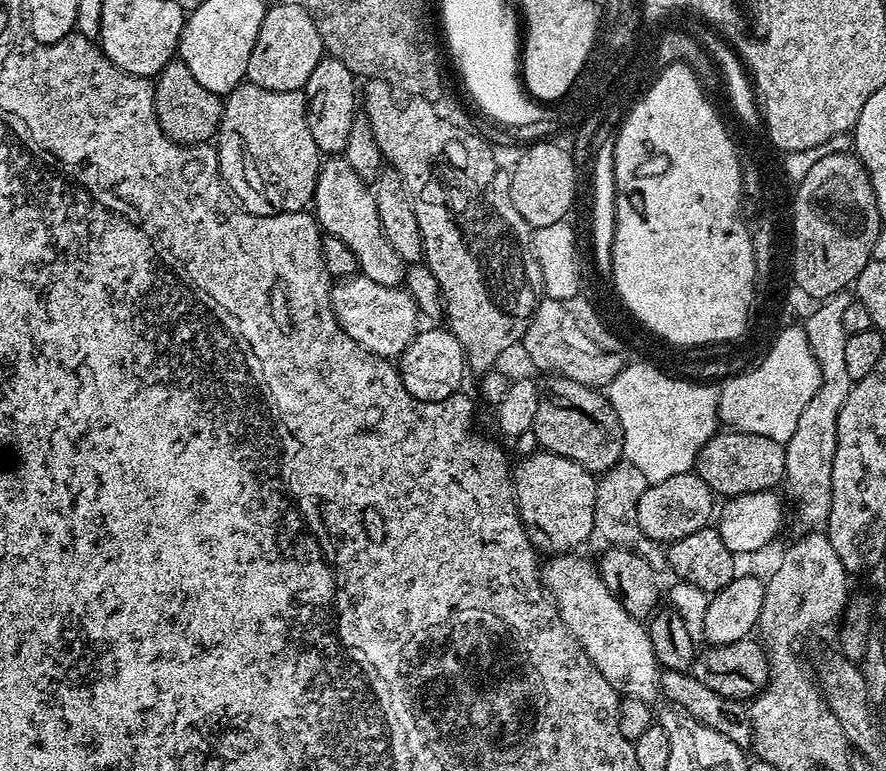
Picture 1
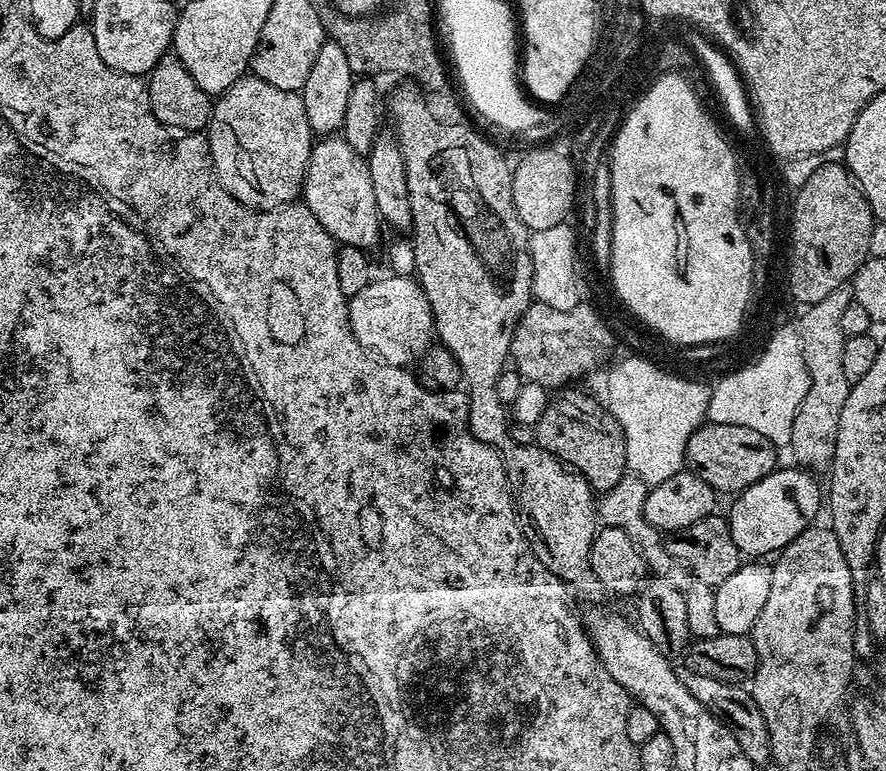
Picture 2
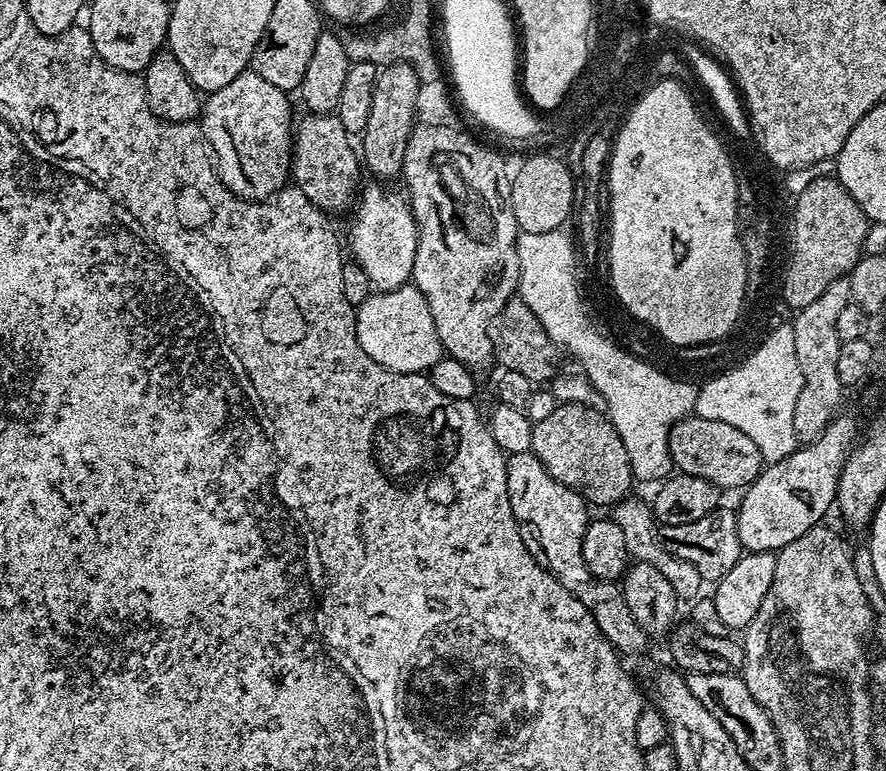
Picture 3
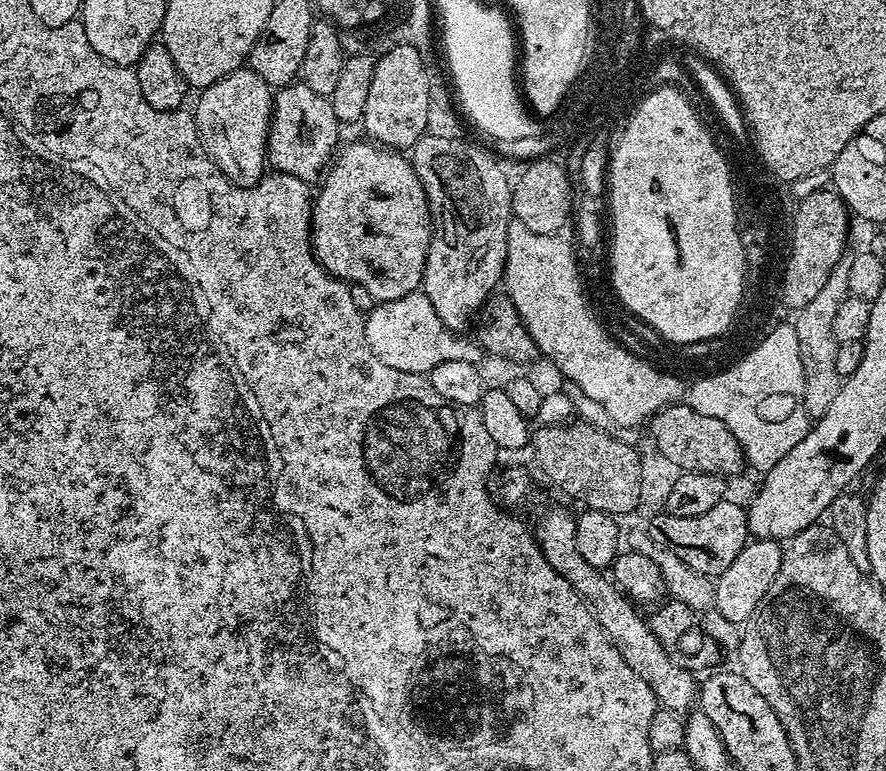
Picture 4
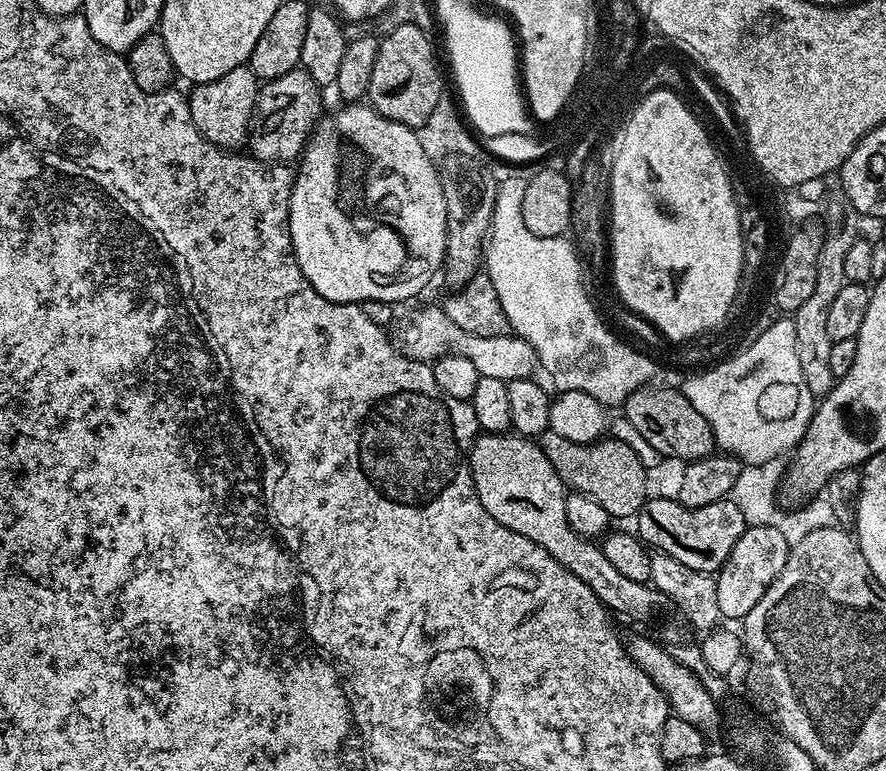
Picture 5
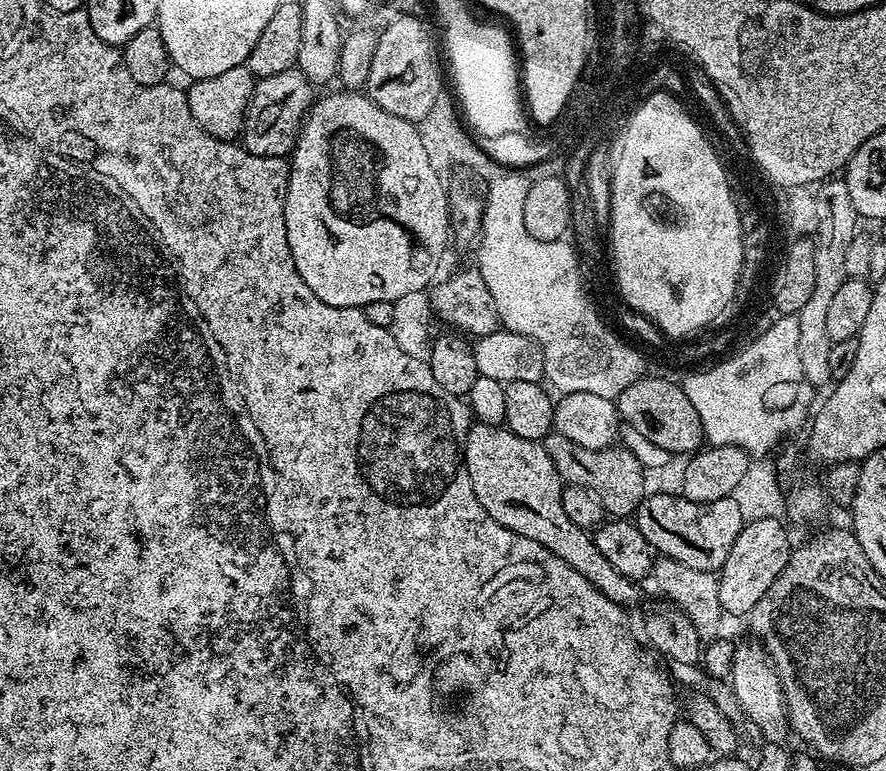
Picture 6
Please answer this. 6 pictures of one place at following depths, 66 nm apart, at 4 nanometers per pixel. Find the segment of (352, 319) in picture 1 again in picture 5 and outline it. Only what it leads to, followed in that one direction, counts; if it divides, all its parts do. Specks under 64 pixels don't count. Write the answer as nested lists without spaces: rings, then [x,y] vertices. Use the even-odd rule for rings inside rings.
[[[428,304],[425,308],[416,308],[408,316],[408,321],[400,328],[399,351],[409,360],[435,362],[442,356],[457,356],[474,362],[474,370],[480,377],[510,380],[530,380],[537,375],[538,361],[534,346],[530,342],[509,334],[482,338],[478,334],[466,334],[450,318],[446,318],[443,307]]]

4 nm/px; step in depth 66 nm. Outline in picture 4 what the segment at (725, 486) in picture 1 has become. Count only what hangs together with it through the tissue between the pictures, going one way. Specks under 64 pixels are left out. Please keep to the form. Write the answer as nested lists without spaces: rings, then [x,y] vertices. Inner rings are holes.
[[[686,402],[672,404],[656,413],[650,421],[652,440],[656,443],[655,451],[661,456],[670,458],[681,472],[701,472],[731,478],[746,468],[744,451],[730,434],[730,430],[718,418],[710,418],[706,414],[698,414]]]

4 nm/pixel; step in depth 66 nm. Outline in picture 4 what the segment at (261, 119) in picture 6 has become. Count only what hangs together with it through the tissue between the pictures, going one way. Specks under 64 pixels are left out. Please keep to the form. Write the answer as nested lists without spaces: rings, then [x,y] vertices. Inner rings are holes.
[[[302,82],[287,84],[274,96],[272,128],[268,132],[267,163],[275,171],[294,174],[309,186],[315,185],[329,167],[341,143],[340,128],[342,129],[342,122],[334,114],[334,106],[329,97],[314,94],[314,90],[310,90],[310,86]]]

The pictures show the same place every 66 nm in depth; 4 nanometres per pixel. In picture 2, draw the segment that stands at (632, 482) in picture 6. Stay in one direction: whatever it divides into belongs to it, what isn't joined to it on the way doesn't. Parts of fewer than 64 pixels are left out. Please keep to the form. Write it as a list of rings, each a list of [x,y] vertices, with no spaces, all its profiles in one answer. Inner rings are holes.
[[[545,410],[534,425],[534,440],[541,444],[543,451],[549,456],[557,456],[567,467],[577,471],[584,481],[597,493],[609,492],[626,474],[626,442],[610,438],[594,428],[582,426],[568,416],[556,414],[556,410]]]

